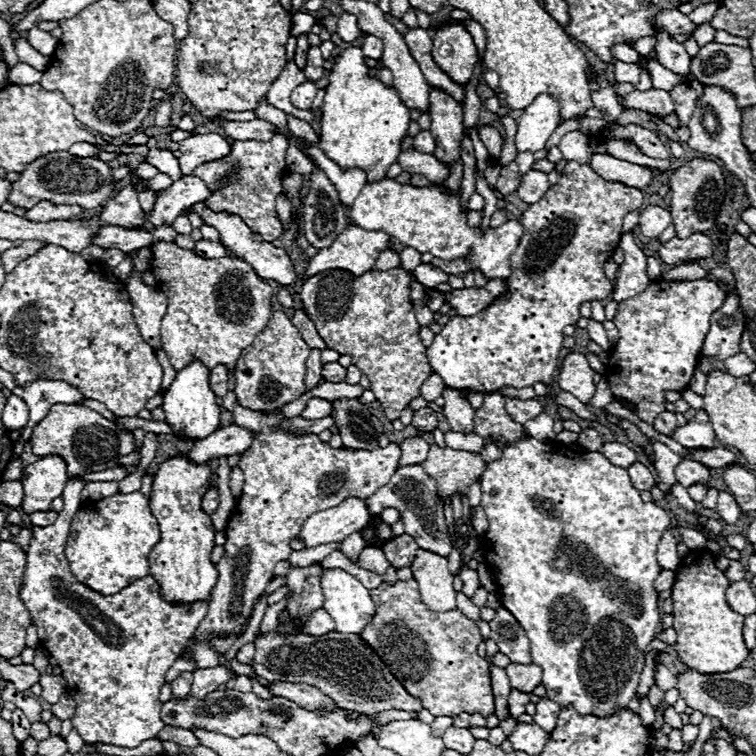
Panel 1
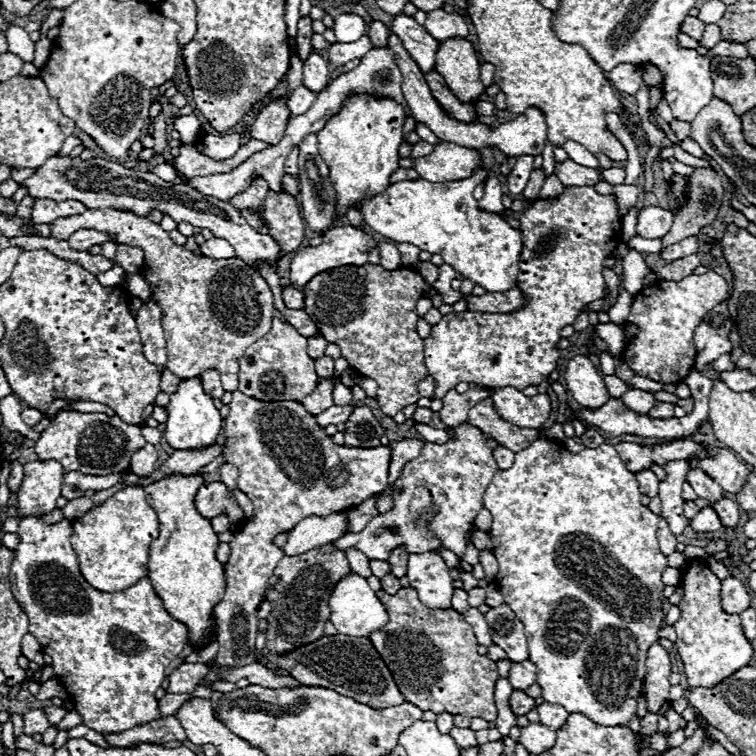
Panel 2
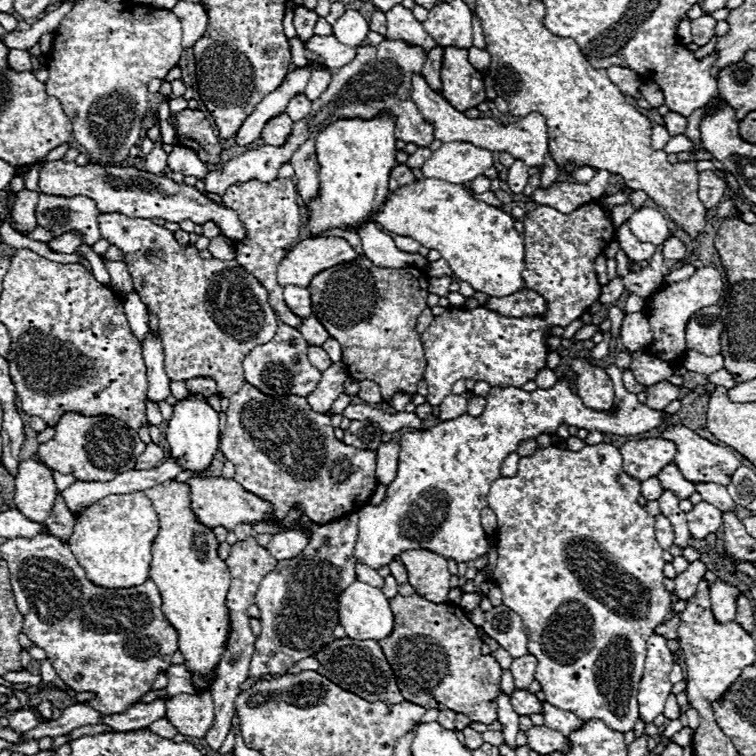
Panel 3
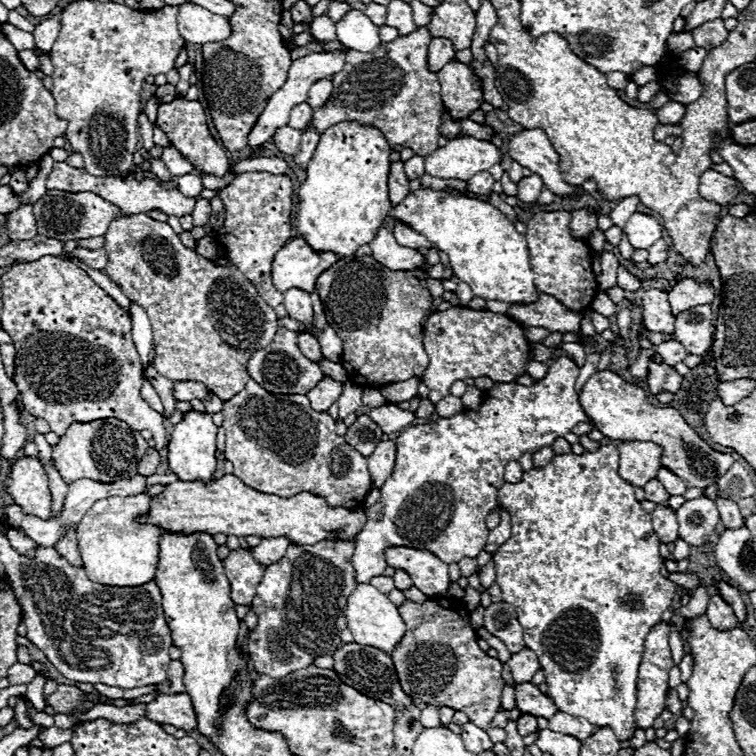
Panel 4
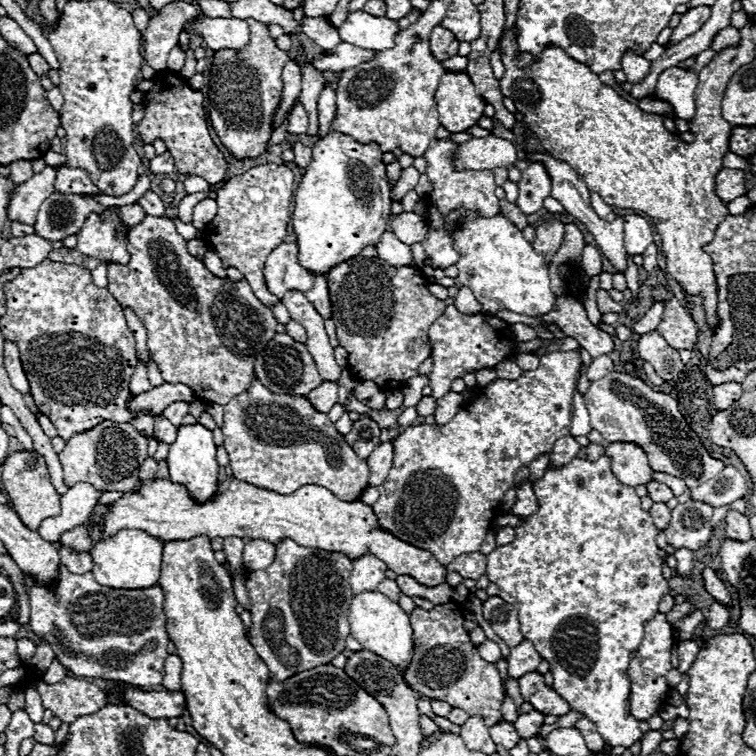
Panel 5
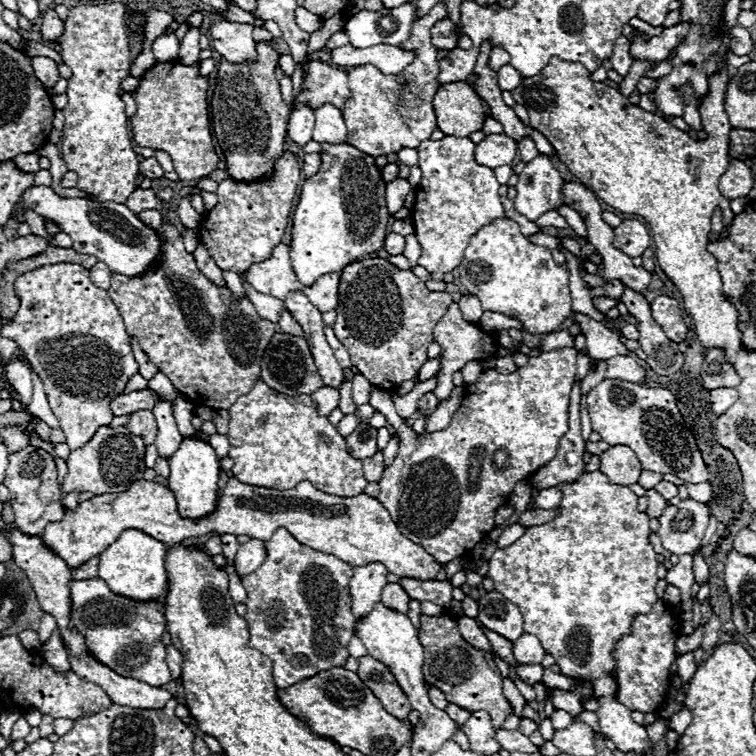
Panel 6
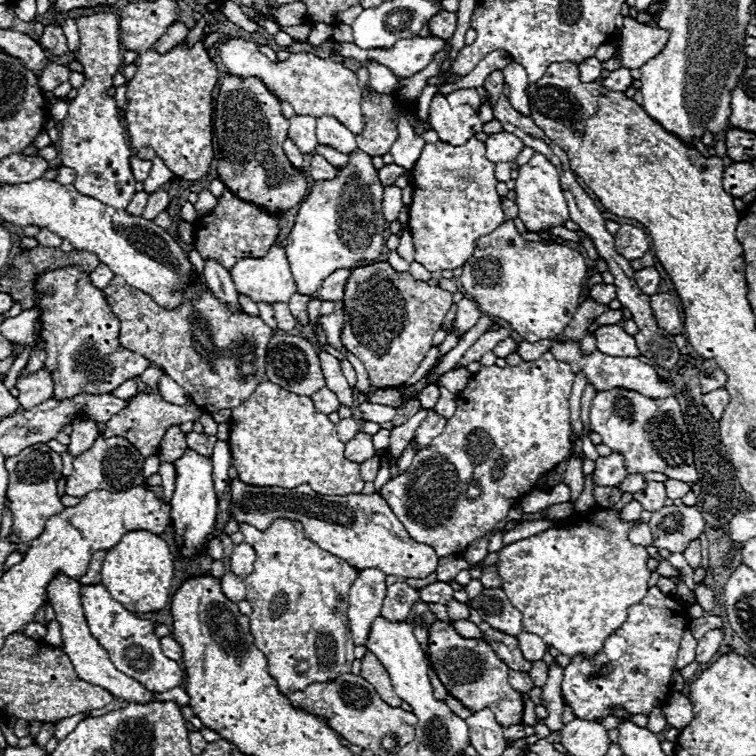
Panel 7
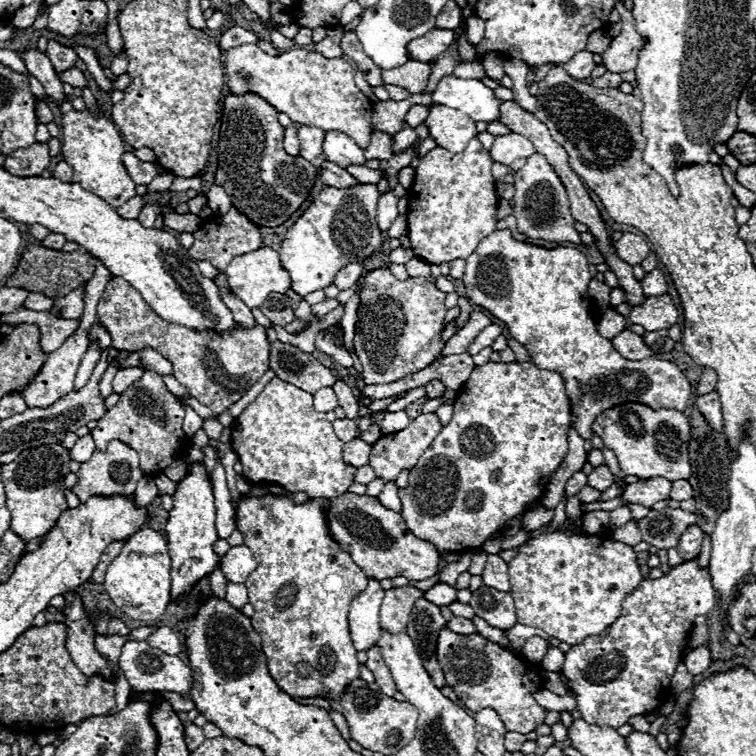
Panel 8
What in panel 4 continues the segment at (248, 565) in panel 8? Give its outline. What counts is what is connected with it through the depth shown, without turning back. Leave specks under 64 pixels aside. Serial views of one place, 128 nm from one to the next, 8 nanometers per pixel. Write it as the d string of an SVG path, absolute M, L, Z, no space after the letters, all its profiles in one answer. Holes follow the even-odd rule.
M240 537L241 547L244 549L250 549L254 560L262 566L270 566L274 562L278 562L282 558L282 554L286 552L286 548L292 544L288 538L268 538L268 540L262 540L258 546L249 548L245 537Z

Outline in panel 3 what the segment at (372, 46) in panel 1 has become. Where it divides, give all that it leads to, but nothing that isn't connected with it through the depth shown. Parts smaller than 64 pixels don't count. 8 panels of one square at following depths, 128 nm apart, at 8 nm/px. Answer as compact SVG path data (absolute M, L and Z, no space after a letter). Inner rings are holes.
M374 10L372 18L370 18L370 30L378 32L382 36L386 36L386 16L382 10Z

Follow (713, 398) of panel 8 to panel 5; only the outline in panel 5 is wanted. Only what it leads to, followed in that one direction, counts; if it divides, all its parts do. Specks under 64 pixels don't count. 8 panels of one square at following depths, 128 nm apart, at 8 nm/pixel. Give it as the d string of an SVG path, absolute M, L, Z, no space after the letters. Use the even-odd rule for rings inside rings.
M736 382L720 384L720 386L714 386L712 394L714 394L714 408L716 410L728 410L728 406L732 406L736 400L740 400L742 386Z

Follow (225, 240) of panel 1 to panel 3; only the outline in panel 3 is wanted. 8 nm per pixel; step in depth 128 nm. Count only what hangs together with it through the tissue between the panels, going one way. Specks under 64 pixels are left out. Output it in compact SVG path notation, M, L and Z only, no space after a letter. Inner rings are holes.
M54 160L48 162L40 172L40 190L44 194L60 194L60 196L90 196L96 200L98 210L102 212L120 212L130 218L164 218L166 222L182 222L192 220L194 224L204 224L214 220L220 226L220 232L230 240L244 238L244 226L236 218L234 210L220 208L208 196L198 192L194 186L176 184L170 178L156 176L138 168L122 168L110 172L110 168L102 168L96 164L78 166L74 162Z

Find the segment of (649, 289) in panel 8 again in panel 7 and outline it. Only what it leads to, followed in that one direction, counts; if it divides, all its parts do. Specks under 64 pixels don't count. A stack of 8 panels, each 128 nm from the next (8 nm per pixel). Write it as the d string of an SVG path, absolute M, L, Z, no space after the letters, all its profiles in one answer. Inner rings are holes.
M642 268L640 272L636 272L636 282L640 286L640 290L644 290L644 294L652 296L658 292L660 286L660 274L656 268Z

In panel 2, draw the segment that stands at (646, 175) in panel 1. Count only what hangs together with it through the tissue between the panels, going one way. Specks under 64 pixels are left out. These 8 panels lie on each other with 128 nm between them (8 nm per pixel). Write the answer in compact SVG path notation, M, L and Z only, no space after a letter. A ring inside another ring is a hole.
M572 160L556 162L556 176L566 186L594 186L598 182L598 172L586 166L580 166ZM608 168L608 170L602 170L602 174L604 174L606 182L612 186L624 182L624 170L620 170L620 168Z

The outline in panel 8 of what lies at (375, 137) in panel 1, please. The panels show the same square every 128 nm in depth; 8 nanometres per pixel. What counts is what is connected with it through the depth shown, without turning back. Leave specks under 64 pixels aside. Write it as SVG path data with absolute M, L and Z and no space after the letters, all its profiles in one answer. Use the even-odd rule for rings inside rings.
M360 184L356 190L336 190L324 186L314 198L312 206L296 220L286 232L280 246L282 268L290 274L292 290L306 296L314 290L322 290L332 284L338 270L350 262L362 262L368 254L374 254L382 246L382 232L376 224L376 204L380 192L374 184ZM348 216L348 218L336 218Z

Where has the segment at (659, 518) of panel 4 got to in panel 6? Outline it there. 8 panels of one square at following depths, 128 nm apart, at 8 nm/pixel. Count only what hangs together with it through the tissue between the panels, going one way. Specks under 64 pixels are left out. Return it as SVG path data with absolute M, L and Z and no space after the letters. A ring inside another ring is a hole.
M654 488L646 490L644 496L648 498L648 510L646 510L646 514L652 516L652 518L658 518L658 516L664 512L664 508L668 506L668 500L664 500Z

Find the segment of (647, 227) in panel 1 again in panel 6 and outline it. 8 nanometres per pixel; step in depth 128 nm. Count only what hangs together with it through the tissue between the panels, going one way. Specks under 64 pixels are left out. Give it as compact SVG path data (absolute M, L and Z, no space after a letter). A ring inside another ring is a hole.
M624 220L614 230L614 246L630 258L642 256L642 252L650 246L650 232L638 220Z

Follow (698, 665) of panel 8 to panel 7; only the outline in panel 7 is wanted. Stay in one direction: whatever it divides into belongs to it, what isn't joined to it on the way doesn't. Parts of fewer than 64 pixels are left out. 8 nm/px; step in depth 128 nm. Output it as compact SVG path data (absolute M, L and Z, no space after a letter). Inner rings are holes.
M710 630L706 632L700 640L698 640L698 648L696 648L696 662L700 664L706 664L714 658L714 654L718 652L720 648L720 642L722 642L722 632L720 630Z

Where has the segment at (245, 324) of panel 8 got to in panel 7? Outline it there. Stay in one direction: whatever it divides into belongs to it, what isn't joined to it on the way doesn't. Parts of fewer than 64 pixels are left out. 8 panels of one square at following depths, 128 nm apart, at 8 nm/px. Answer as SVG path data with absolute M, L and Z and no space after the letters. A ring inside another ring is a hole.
M206 260L202 280L208 286L208 290L228 306L230 312L242 312L242 306L238 302L238 292L234 288L234 282L232 282L228 270L224 270L214 260Z

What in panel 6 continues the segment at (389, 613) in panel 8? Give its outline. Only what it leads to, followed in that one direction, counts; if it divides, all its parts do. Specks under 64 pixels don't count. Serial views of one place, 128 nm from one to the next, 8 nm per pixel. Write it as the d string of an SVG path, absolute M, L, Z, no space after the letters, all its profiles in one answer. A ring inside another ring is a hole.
M386 584L382 590L382 602L384 602L384 606L388 606L400 614L408 614L410 596L406 594L406 590L400 584Z

